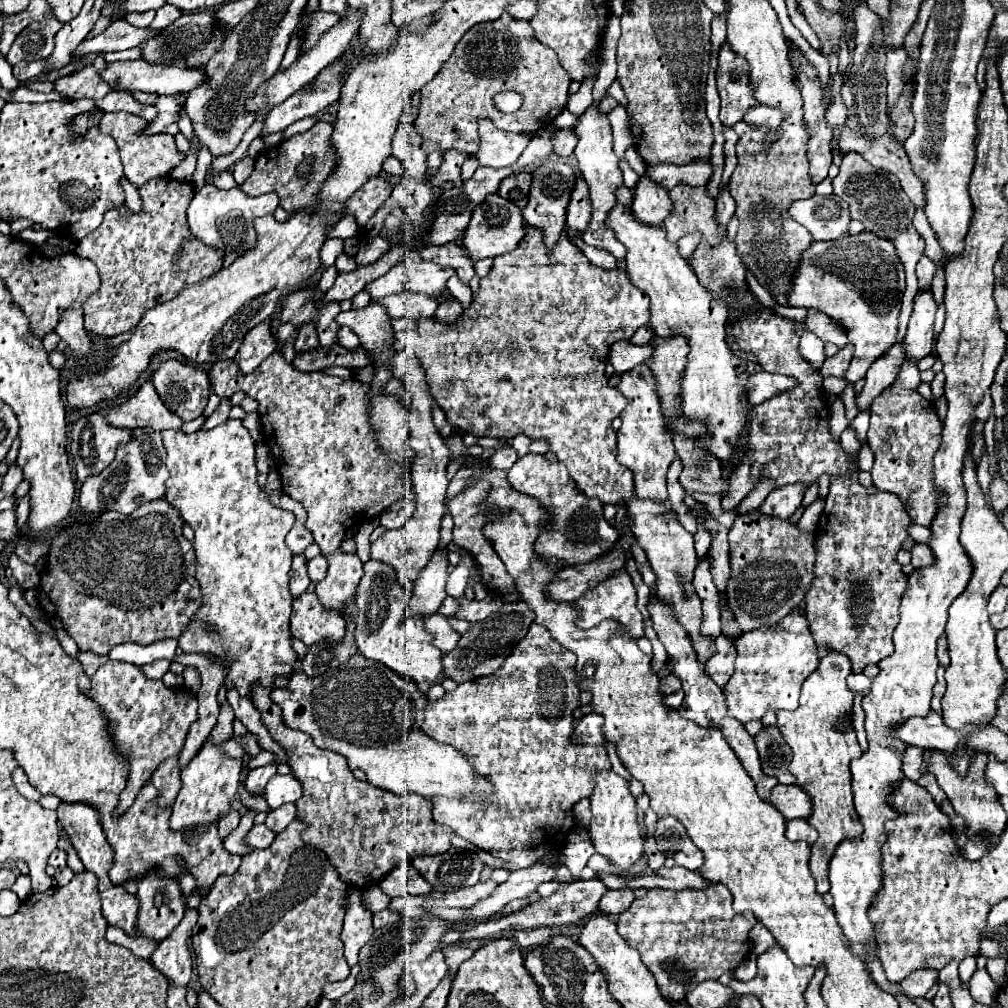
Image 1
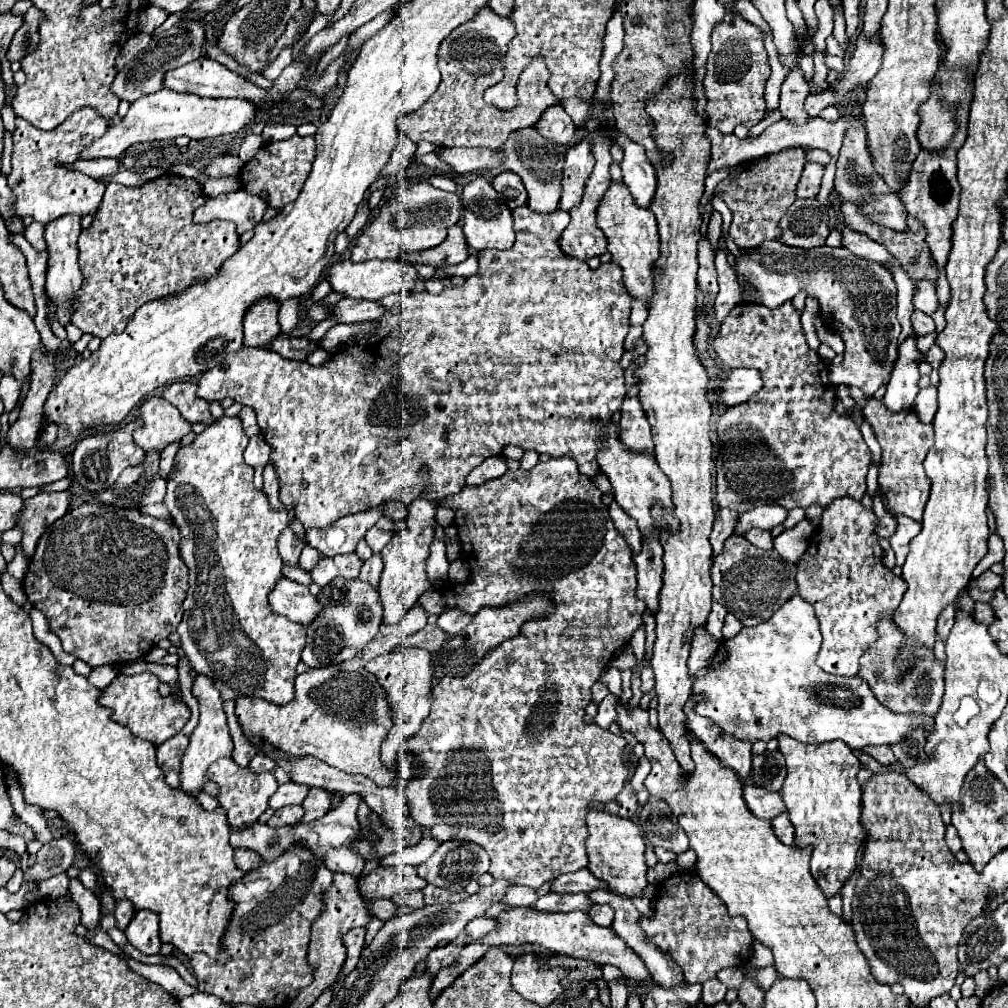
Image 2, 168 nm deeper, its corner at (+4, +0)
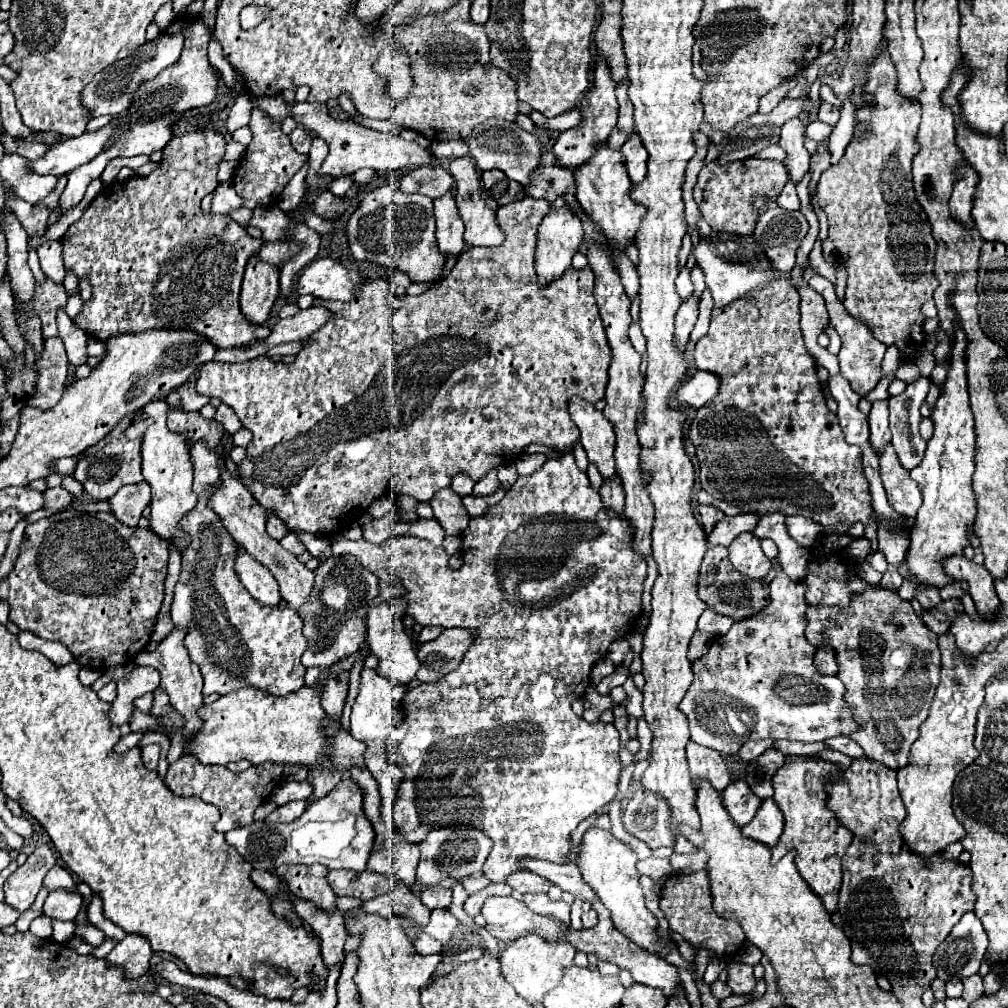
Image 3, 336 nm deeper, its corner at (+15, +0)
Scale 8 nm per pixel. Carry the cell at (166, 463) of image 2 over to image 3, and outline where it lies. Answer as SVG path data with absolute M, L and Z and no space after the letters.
M132 483L120 487L120 491L110 499L112 513L128 527L136 527L144 507L150 501L150 487L148 483Z

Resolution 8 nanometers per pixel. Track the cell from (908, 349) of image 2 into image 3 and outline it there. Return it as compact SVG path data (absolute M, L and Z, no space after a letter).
M888 399L874 401L872 411L868 415L870 423L870 443L876 453L880 453L890 443L890 429L888 429Z

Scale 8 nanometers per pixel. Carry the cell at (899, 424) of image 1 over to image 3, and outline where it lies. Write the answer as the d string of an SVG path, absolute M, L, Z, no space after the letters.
M892 443L880 453L880 475L888 495L888 503L892 503L892 507L906 519L914 519L922 499L920 487L910 477L910 471L904 471L904 467L900 467L900 459L896 459Z

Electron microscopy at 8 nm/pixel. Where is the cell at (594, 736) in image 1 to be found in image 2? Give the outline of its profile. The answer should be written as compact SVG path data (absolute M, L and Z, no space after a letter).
M609 693L609 695L599 703L599 713L597 713L597 717L593 719L593 723L597 723L599 727L609 727L609 725L615 721L615 717L617 717L615 703L617 703L617 695Z

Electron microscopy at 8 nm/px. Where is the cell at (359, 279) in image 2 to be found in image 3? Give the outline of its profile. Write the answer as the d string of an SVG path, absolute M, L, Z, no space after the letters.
M330 257L314 259L302 271L296 283L296 291L300 295L314 295L326 301L340 301L346 303L356 295L356 287L364 283L364 275L360 271L346 269L340 261Z

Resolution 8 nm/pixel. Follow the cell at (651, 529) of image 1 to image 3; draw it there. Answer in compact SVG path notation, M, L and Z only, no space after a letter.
M572 397L568 403L572 421L580 429L580 443L588 453L588 461L596 465L602 479L616 477L614 449L616 449L616 431L612 423L588 401Z

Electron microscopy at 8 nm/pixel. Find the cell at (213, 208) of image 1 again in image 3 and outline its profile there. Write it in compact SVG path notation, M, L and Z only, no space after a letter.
M220 183L216 187L210 213L212 215L230 215L232 211L236 211L240 207L242 207L242 199L236 195L234 187L230 183Z

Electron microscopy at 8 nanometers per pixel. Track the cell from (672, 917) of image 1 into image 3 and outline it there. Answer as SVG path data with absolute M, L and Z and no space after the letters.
M698 871L692 875L670 875L664 883L664 893L660 899L660 909L670 923L670 931L680 933L684 941L688 941L696 949L710 949L720 959L728 959L744 945L744 931L740 923L718 917L712 909L712 895L710 895L710 879L706 871Z

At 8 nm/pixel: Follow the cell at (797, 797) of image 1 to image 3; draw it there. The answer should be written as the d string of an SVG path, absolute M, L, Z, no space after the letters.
M742 779L732 781L722 791L722 801L724 801L724 807L730 815L730 819L738 827L748 825L752 821L752 817L756 815L756 811L760 809L760 799L756 795L752 795L752 791L748 789L748 785Z

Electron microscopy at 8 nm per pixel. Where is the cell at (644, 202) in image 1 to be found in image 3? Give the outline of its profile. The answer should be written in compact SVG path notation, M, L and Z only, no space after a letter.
M632 135L624 145L622 145L622 155L624 155L624 165L626 165L626 171L630 175L630 181L636 185L636 183L642 183L644 175L646 175L646 159L648 159L648 153L644 151L644 145L640 143L640 137L638 135Z

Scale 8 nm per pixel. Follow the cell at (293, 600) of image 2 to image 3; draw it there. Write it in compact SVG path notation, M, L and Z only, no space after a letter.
M242 547L238 549L238 557L236 557L236 573L240 575L240 581L246 587L246 591L258 603L264 603L264 605L282 603L276 579L270 575L270 571L266 567L256 563Z

